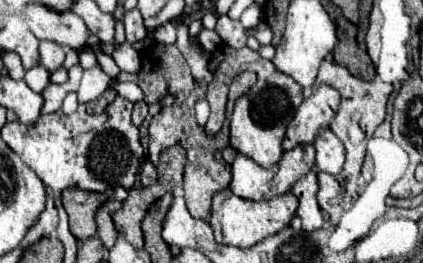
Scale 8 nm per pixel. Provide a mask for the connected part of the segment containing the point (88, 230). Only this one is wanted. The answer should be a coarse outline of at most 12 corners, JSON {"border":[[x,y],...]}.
{"border":[[62,192],[70,232],[78,240],[96,236],[96,208],[112,192]]}

